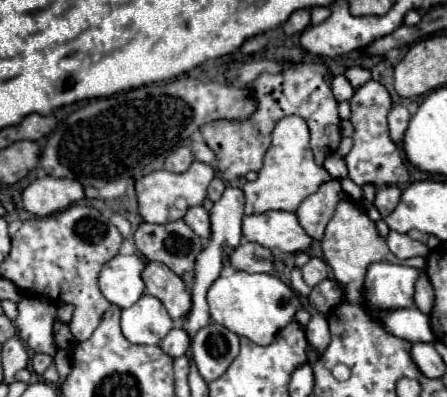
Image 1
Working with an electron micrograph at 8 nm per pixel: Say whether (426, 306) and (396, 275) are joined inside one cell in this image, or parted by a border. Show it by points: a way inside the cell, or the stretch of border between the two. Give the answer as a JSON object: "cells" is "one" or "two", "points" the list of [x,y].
{"cells":"two","points":[[415,307],[414,289],[421,268]]}

